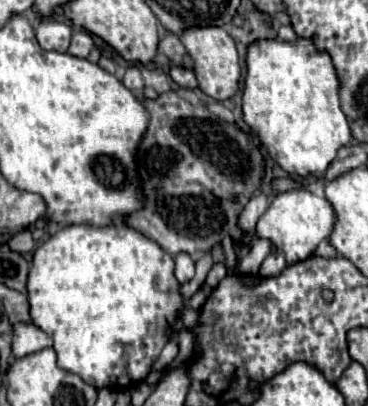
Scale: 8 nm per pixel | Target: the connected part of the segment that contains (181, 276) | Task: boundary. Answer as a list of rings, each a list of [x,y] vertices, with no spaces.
[[[178,253],[174,257],[176,263],[176,279],[180,283],[188,283],[194,277],[194,259],[188,253]]]

